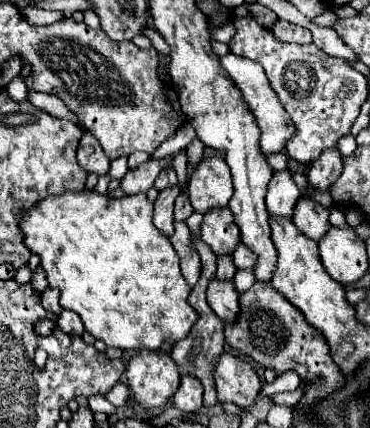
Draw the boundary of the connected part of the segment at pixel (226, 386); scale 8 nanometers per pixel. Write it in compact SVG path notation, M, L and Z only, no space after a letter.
M222 354L214 372L218 402L236 404L238 408L252 408L262 390L262 382L246 360L240 360L232 354Z

